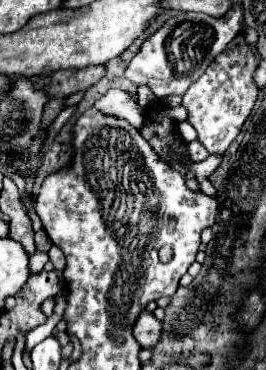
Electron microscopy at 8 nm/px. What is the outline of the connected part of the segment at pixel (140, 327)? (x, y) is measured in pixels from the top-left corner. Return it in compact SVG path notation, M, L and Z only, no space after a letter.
M145 310L145 312L141 312L139 320L135 322L133 336L137 338L141 348L151 350L159 342L159 338L161 338L161 328L163 328L163 322L157 320L151 312Z

